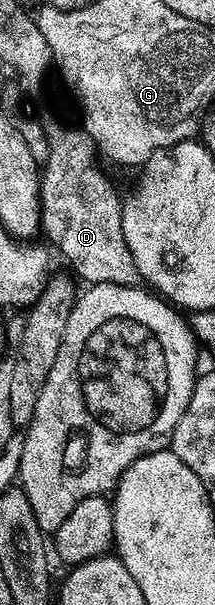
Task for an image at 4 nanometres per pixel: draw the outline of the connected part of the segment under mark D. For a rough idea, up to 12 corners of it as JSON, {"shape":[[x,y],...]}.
{"shape":[[39,116],[42,235],[85,284],[141,282],[94,147]]}

